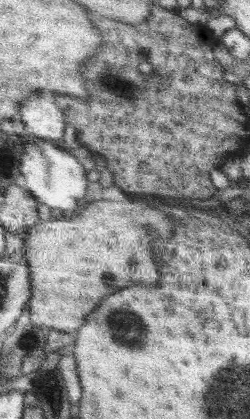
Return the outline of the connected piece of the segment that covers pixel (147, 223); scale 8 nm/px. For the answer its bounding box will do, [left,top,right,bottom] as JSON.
[22,196,171,333]

